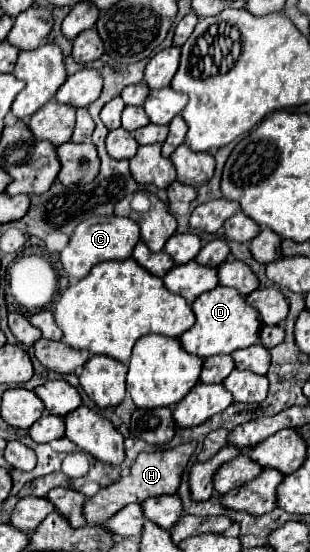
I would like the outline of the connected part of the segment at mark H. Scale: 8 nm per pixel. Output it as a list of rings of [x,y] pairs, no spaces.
[[[187,442],[181,444],[173,450],[157,450],[157,452],[141,452],[137,456],[137,460],[131,464],[129,474],[121,476],[117,482],[101,488],[95,496],[87,498],[83,504],[83,516],[89,524],[103,524],[105,520],[109,520],[111,516],[115,516],[121,508],[125,508],[127,504],[133,502],[143,502],[147,498],[153,496],[163,496],[163,494],[175,494],[181,482],[181,472],[187,466],[193,450],[197,448],[195,442]]]

